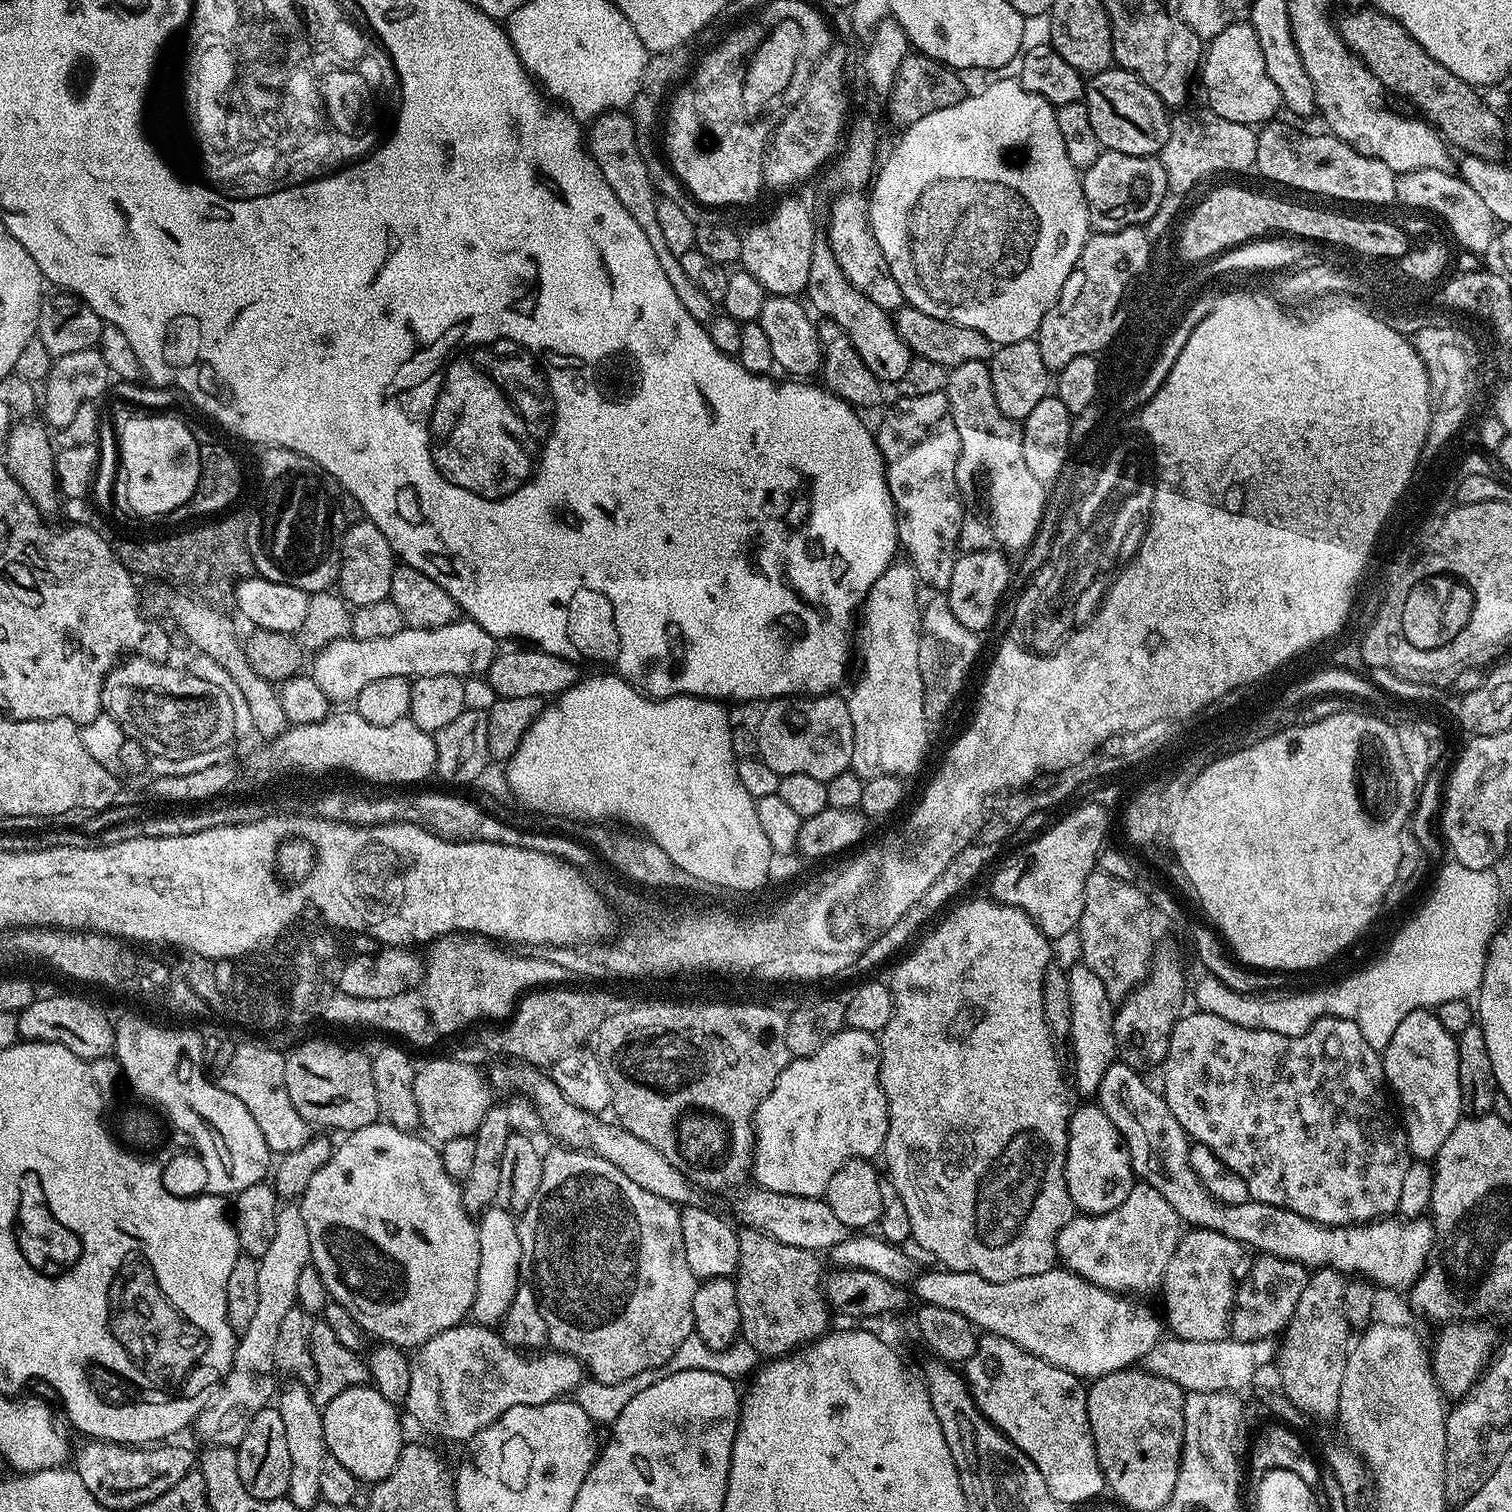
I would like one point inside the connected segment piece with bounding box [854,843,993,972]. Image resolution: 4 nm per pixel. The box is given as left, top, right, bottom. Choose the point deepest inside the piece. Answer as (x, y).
(953, 876)

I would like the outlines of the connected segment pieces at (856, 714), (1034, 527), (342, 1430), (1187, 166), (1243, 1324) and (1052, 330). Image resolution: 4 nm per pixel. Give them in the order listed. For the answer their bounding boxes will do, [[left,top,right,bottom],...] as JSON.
[[847,562,930,780],[946,360,1049,554],[322,1384,406,1482],[1158,110,1256,188],[1230,1254,1310,1342],[1034,228,1147,373]]

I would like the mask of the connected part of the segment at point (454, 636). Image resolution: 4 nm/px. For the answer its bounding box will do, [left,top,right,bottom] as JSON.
[310,618,498,702]

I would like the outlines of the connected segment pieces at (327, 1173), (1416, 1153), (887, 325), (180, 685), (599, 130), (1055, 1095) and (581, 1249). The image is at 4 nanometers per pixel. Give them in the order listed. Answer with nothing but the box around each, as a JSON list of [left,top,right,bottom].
[[298,1122,480,1350],[1382,1008,1462,1162],[806,243,913,386],[101,655,236,758],[586,110,714,322],[879,898,1074,1282],[516,1146,698,1384]]

